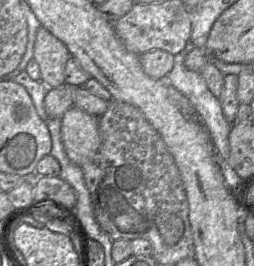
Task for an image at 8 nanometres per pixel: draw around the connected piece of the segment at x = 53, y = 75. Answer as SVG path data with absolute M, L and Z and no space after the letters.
M41 25L36 34L33 55L40 67L40 82L48 89L64 84L65 67L70 57L67 46Z

